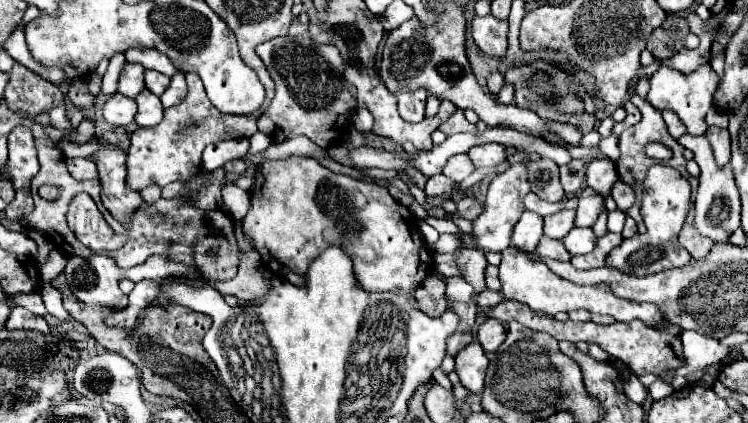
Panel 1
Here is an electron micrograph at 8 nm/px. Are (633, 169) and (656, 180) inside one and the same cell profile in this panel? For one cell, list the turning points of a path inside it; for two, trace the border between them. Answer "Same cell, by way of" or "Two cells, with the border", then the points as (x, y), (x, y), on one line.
Two cells, with the border (642, 217), (640, 214), (642, 184), (649, 167), (657, 163), (673, 167), (673, 169), (676, 169), (687, 179), (691, 186), (691, 200)

